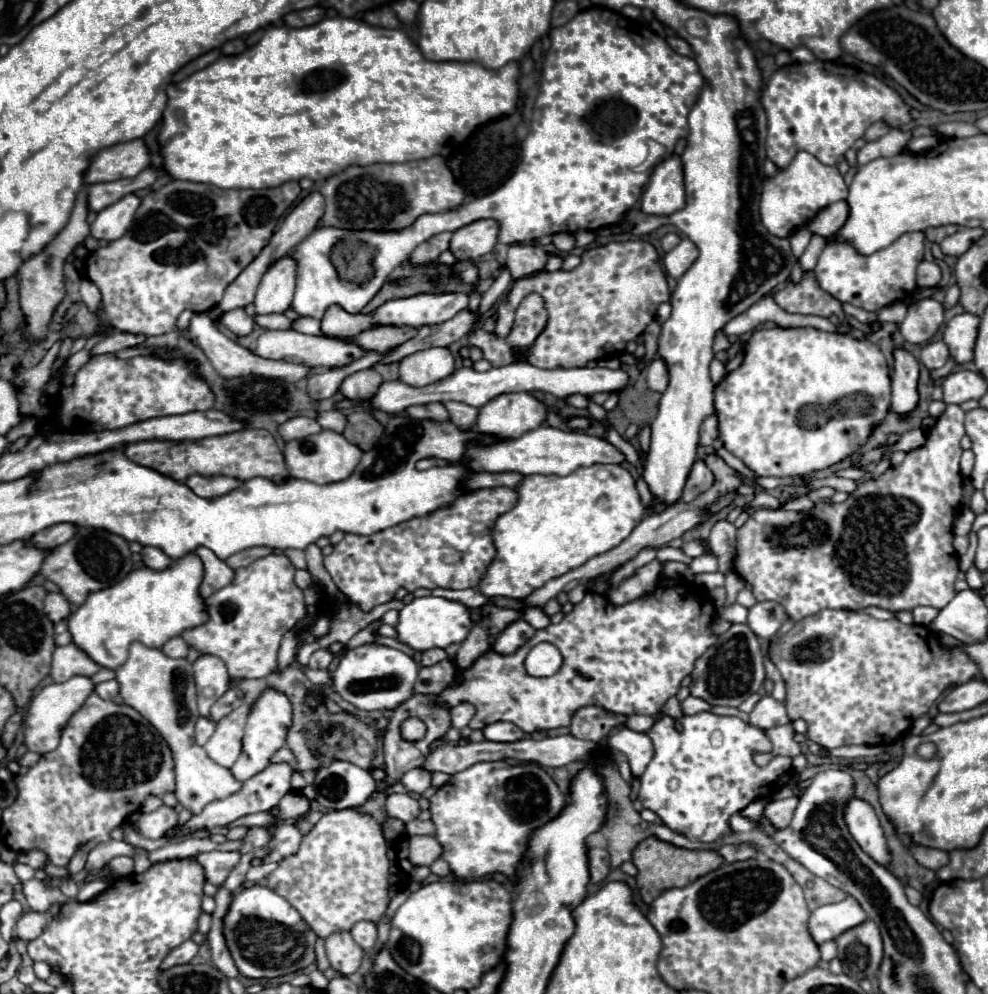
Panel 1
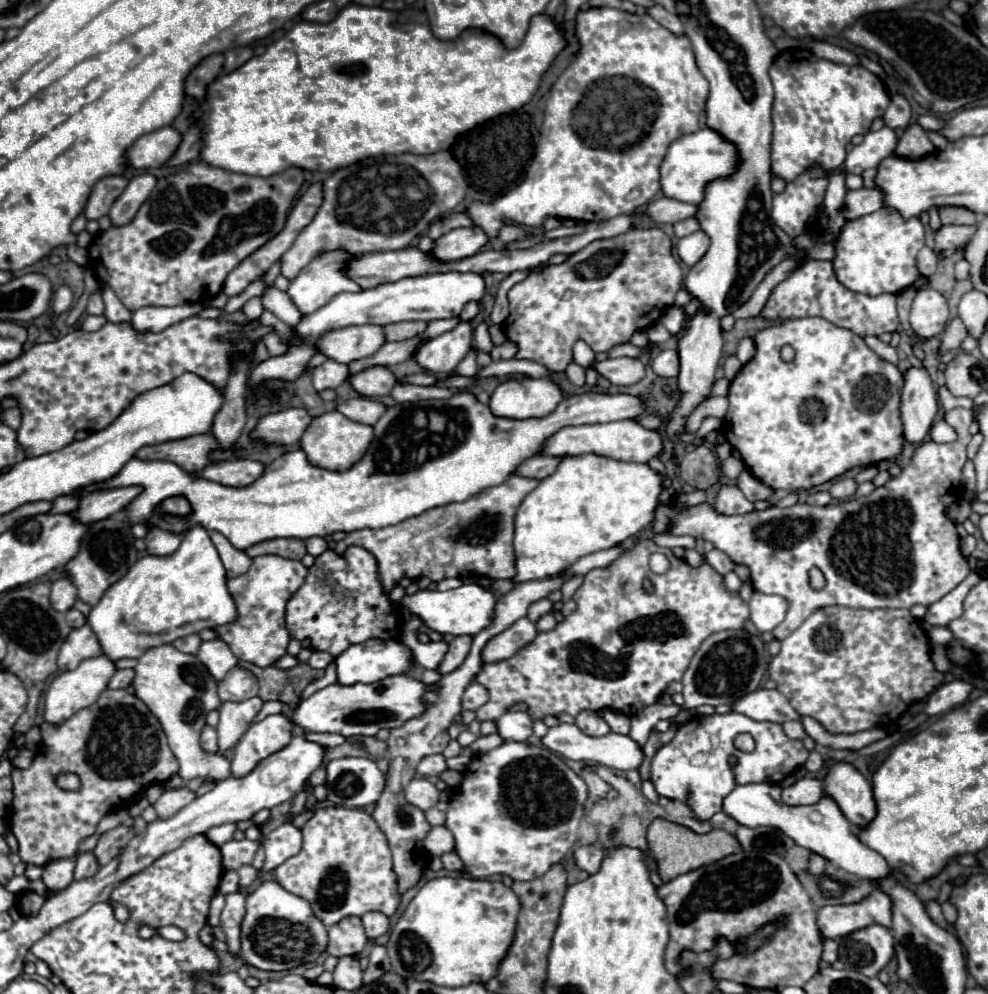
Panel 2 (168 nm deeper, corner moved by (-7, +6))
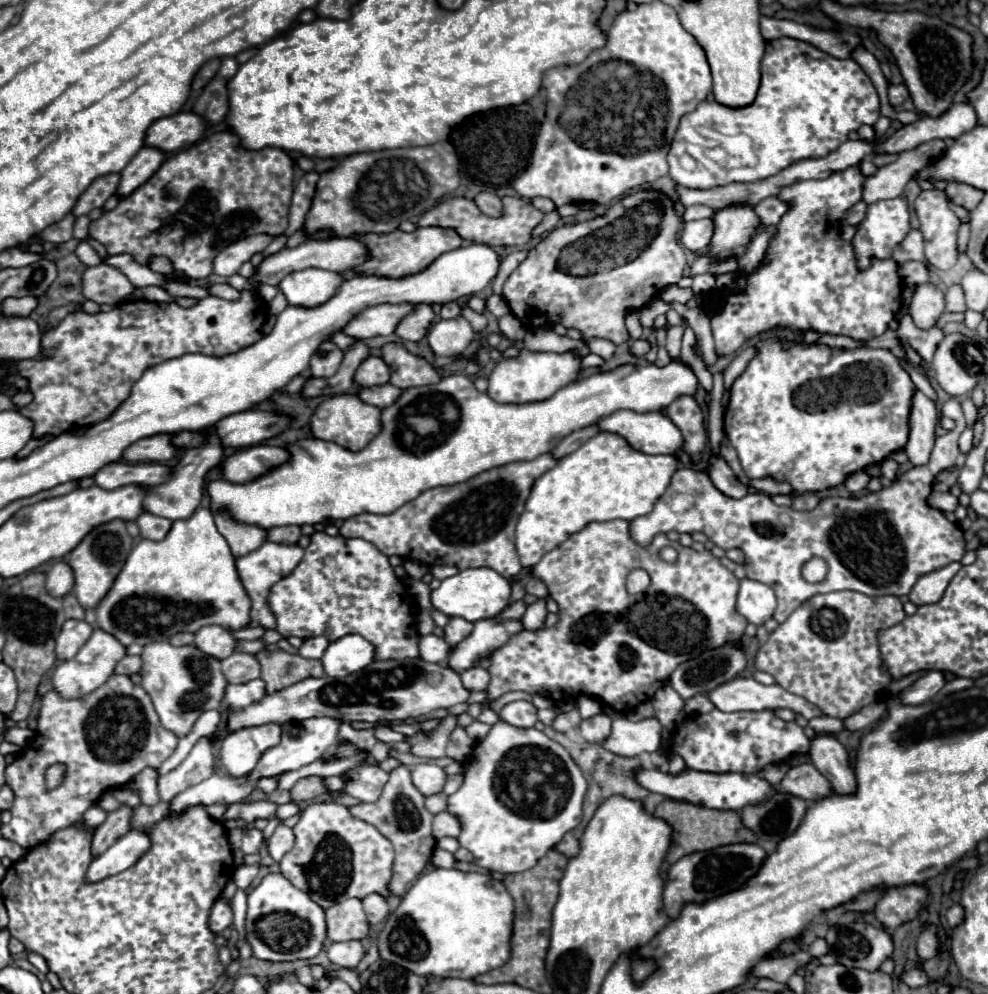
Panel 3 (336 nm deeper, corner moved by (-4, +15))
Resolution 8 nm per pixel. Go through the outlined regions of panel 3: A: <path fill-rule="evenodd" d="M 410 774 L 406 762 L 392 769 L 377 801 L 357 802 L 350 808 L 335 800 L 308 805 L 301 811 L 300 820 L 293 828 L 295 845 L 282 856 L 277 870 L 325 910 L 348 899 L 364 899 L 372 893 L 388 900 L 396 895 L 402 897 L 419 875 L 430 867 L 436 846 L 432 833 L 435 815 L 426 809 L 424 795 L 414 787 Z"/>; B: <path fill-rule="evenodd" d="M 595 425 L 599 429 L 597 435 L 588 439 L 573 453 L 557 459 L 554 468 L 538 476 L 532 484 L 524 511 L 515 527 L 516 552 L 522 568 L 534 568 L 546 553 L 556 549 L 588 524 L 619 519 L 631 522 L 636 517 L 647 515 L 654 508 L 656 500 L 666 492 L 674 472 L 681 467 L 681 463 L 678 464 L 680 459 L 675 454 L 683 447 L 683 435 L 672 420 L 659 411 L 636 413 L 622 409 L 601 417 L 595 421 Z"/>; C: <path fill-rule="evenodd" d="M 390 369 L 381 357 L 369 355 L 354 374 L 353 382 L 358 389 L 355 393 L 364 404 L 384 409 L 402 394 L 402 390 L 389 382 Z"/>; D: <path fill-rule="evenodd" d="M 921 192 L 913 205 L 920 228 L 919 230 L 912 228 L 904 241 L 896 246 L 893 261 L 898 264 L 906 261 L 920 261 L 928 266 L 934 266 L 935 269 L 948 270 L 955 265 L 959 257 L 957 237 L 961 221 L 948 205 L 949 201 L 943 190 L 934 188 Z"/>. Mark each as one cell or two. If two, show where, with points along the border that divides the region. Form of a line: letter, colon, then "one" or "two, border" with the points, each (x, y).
A: two, border (349, 808), (355, 816), (369, 822), (393, 846), (394, 858), (388, 886), (392, 897)
B: two, border (599, 432), (619, 434), (634, 449), (648, 454), (674, 454)
C: two, border (389, 382), (373, 386), (358, 388)
D: two, border (919, 229), (923, 237), (927, 263)

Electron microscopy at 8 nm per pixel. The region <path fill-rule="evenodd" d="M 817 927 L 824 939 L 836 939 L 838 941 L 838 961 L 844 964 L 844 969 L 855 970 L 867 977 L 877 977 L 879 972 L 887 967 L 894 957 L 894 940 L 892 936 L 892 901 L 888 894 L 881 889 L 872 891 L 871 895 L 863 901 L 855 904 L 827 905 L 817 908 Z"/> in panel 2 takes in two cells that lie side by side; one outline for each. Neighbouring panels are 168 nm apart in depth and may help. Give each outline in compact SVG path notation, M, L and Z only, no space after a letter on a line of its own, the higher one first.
M881 889L855 904L817 908L817 927L824 939L839 939L872 924L892 929L892 901Z
M872 924L867 928L851 932L851 934L843 936L837 941L838 961L844 964L844 969L855 970L855 972L867 975L870 978L877 977L895 955L892 931L878 924Z

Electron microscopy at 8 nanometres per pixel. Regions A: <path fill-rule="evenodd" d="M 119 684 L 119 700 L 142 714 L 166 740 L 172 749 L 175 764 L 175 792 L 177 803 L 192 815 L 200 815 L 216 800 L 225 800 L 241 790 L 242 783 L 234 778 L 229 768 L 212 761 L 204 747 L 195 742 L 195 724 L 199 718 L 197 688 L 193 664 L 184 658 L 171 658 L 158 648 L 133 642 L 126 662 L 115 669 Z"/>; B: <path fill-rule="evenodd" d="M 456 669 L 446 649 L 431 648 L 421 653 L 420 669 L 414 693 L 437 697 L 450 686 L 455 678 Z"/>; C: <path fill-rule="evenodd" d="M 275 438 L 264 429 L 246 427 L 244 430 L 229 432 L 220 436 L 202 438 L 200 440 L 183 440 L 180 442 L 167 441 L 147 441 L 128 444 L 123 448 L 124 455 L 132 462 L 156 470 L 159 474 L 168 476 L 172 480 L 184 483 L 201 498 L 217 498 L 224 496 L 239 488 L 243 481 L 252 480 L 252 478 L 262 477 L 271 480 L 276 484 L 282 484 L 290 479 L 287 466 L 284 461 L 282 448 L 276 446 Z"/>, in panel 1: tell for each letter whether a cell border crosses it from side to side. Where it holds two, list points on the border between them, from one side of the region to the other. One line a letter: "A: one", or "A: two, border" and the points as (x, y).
A: one
B: two, border (448, 657), (438, 663), (420, 667)
C: two, border (182, 482), (195, 473), (209, 476), (225, 475), (241, 482)

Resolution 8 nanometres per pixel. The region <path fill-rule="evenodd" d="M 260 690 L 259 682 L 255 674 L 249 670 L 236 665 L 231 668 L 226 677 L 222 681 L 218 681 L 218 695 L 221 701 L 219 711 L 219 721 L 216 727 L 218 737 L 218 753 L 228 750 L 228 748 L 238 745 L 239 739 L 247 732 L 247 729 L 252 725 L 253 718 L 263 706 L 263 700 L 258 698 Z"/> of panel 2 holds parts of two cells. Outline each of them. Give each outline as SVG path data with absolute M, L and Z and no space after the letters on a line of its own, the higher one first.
M236 665L231 668L222 681L218 681L218 695L221 703L242 701L258 696L259 682L255 674Z
M255 696L242 701L222 702L219 711L219 721L216 727L218 737L218 753L238 745L239 739L252 725L253 718L263 706L263 700Z

